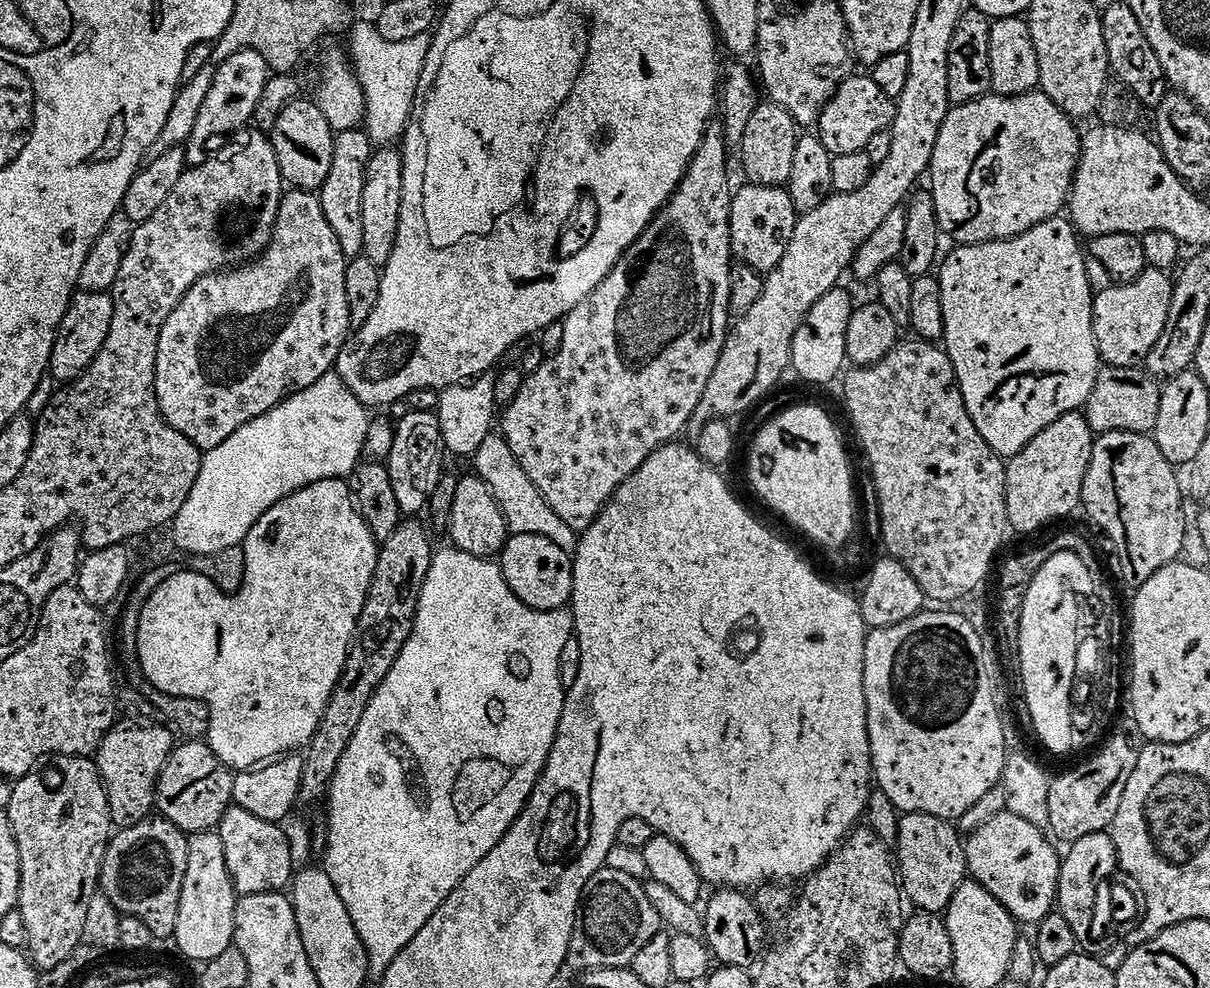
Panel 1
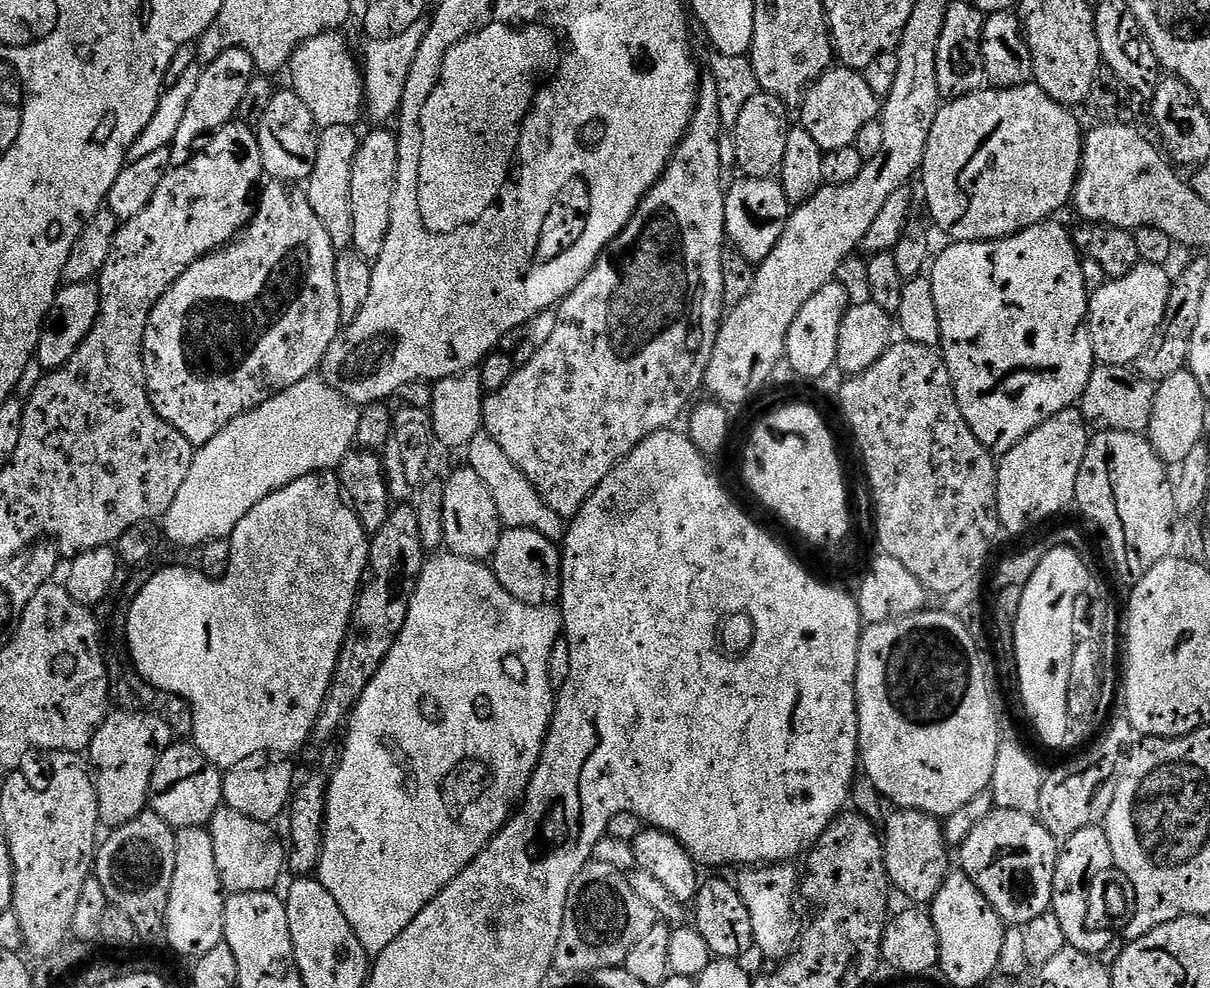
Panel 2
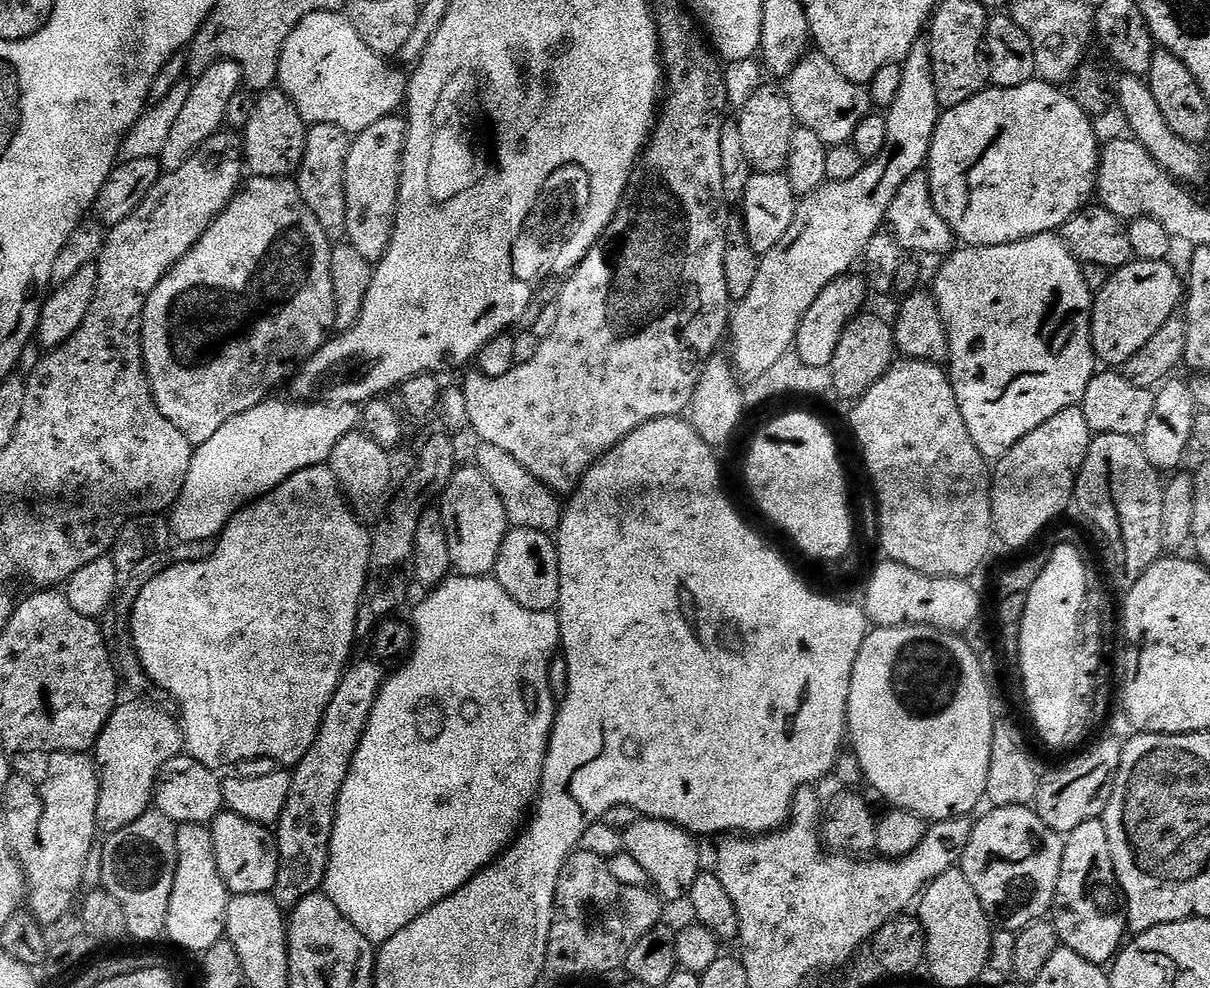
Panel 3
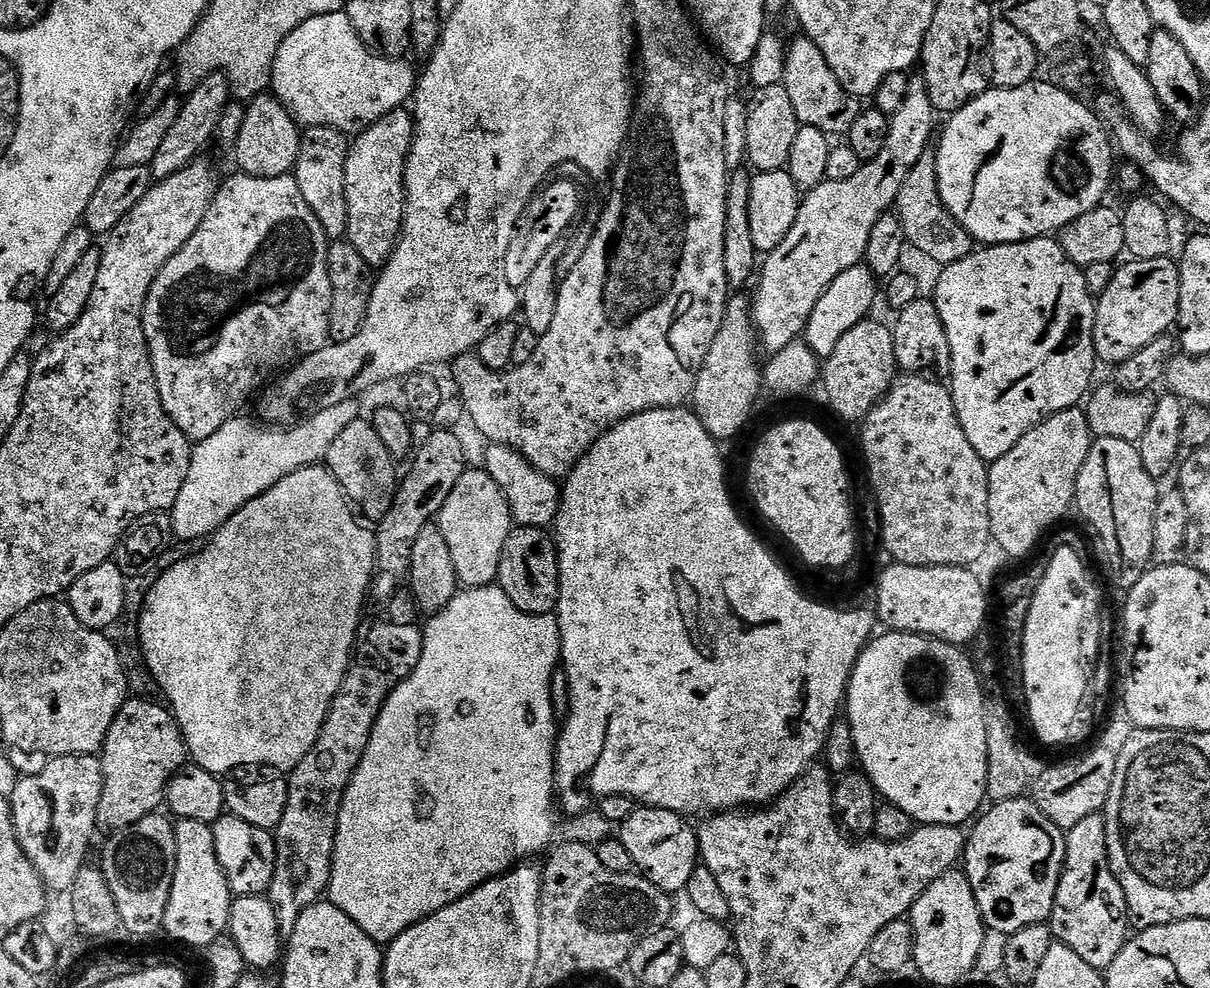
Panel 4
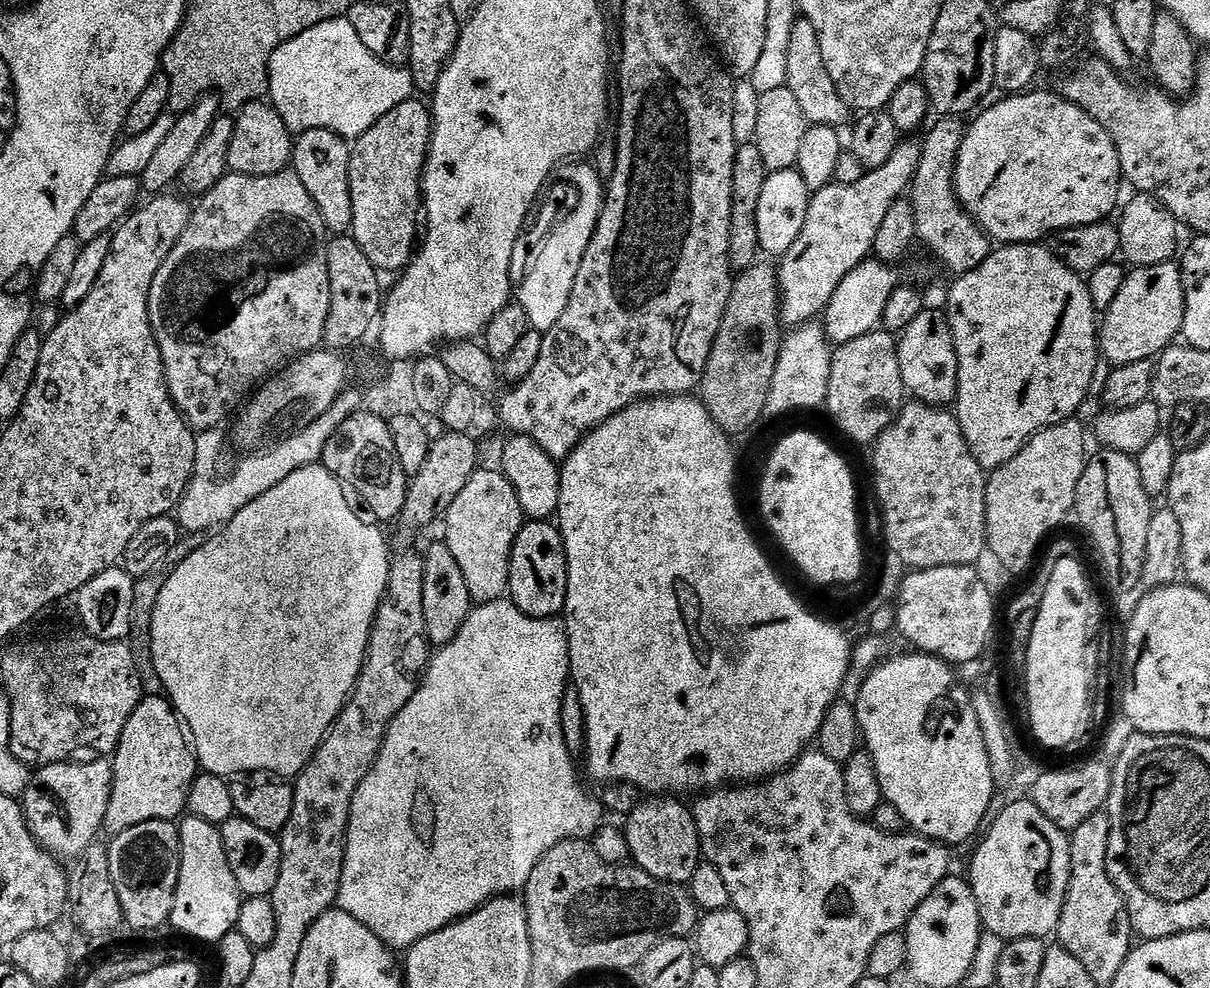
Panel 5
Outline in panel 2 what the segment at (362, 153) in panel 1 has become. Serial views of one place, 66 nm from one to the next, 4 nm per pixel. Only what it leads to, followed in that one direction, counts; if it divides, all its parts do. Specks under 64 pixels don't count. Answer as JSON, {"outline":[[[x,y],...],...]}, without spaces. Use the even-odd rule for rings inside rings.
{"outline":[[[330,126],[319,133],[320,149],[316,165],[312,171],[306,188],[314,194],[316,212],[320,215],[322,226],[326,226],[326,234],[330,234],[330,242],[338,250],[352,248],[354,238],[354,218],[351,211],[328,212],[328,208],[347,209],[350,204],[350,178],[352,177],[352,159],[360,149],[361,137],[356,136],[357,129],[353,126]],[[316,192],[316,196],[315,196]]]}

